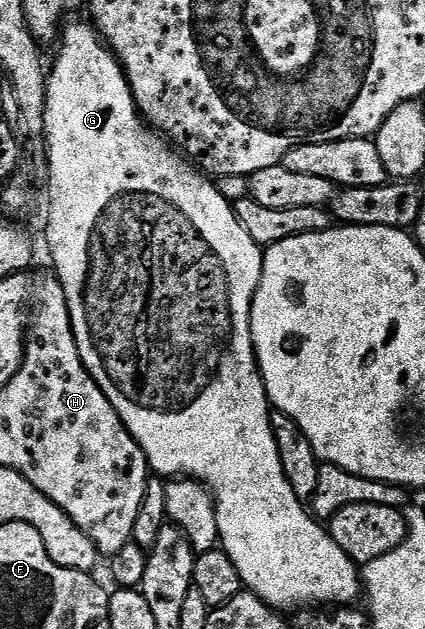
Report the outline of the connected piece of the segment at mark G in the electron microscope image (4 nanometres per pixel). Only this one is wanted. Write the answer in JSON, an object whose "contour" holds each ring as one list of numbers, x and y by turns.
{"contour":[[90,22,69,23,62,28,61,40,63,39,63,44,59,47,59,56,56,57,55,64,52,67,50,64,49,74,46,76,47,96,45,97,45,109,43,113,42,142,44,144,47,143,47,195,51,198,47,203,47,247,51,250,51,263,55,266,53,274,65,289,65,297,67,298,69,313,71,314,71,324,73,325,73,337,77,341,77,349,81,353,81,361,85,365,87,372,93,377,93,381,97,381,101,393,105,393,105,397,109,397,109,405,113,405,113,409,117,409,117,413,121,417,121,421,125,425,127,432,135,438,137,445,145,453,148,468,159,477,186,477,196,480,204,484,207,490,211,492,212,497,215,498,215,508,217,509,217,529,219,530,221,550,227,554,229,561,233,561,233,565,237,565,237,573,241,577,244,588,250,594,255,595,263,603,268,603,268,605,274,607,280,613,288,613,287,611,293,610,295,603,299,607,311,607,307,609,315,609,320,605,354,604,356,602,354,599,357,597,360,598,361,595,360,568,347,556,345,549,341,549,341,545,337,545,337,541,333,541,330,530,308,510,304,500,299,499,297,493,293,493,293,485,289,485,289,481,285,477,285,469,281,465,281,453,277,449,275,430,271,427,273,408,270,399,267,398,267,390,259,372,259,362,255,360,255,346,251,340,251,302,255,299,255,291,261,281,264,248,257,246,253,241,253,237,249,237,249,233,245,233,245,229,241,229,241,225,235,216,234,206,228,199,221,197,218,186,204,172,200,171,194,163,184,158,158,131,147,126,135,107,135,98,131,93,131,86,127,83,127,76,123,73,123,66,119,64,119,60,115,58,110,47,103,42,94,26]]}

